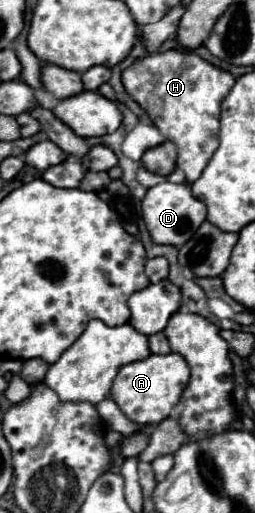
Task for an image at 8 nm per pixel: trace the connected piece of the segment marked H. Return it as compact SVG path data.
M167 50L133 62L123 72L123 84L127 94L149 114L159 132L177 146L177 168L183 170L187 182L193 184L219 146L221 102L233 88L235 78L193 52Z

